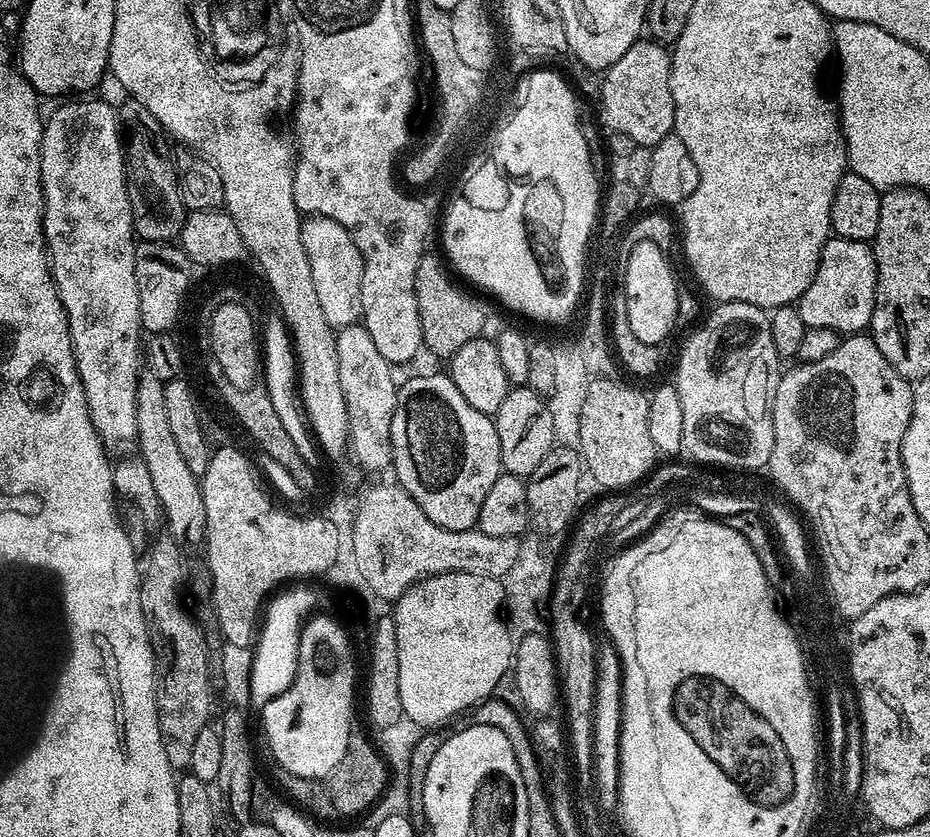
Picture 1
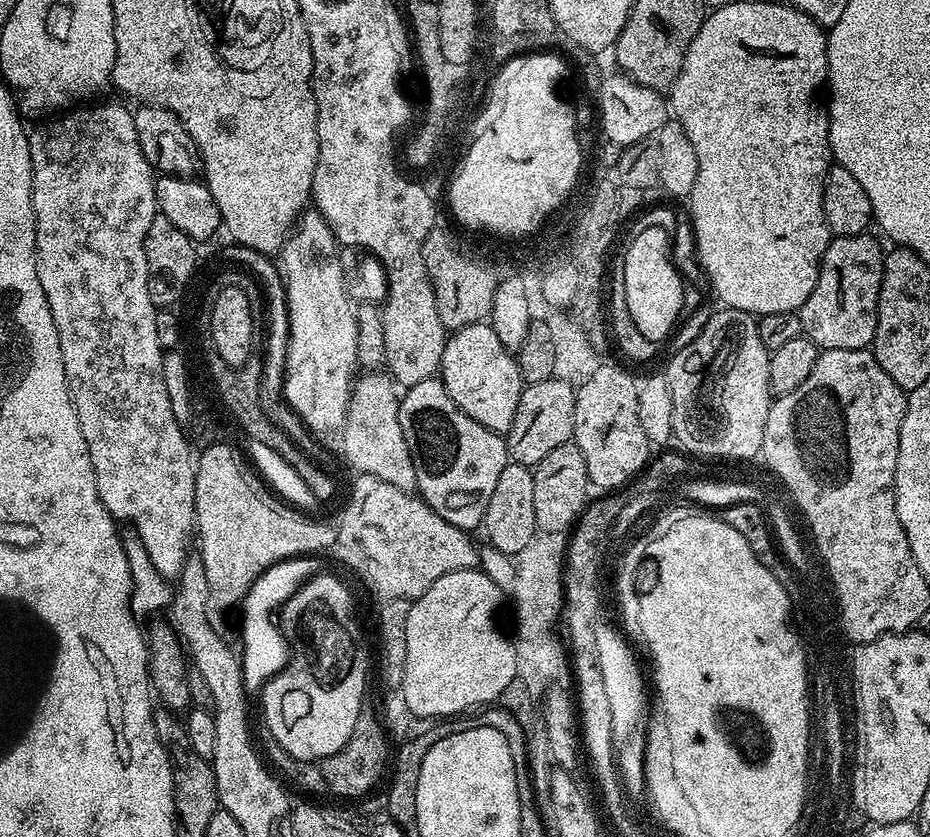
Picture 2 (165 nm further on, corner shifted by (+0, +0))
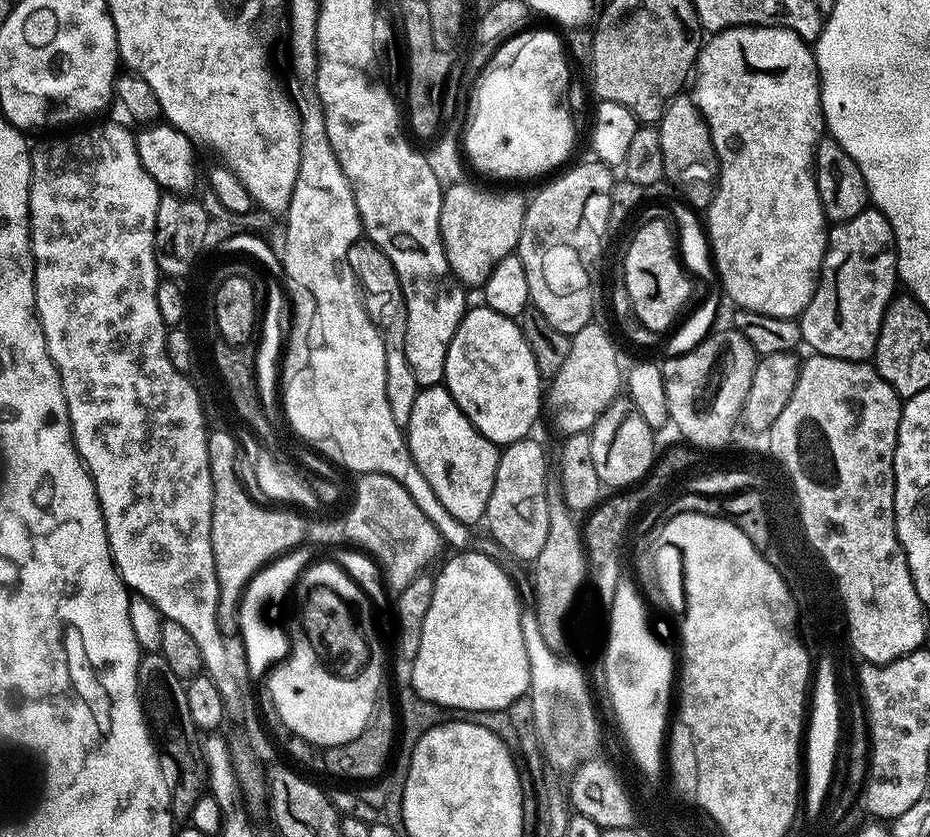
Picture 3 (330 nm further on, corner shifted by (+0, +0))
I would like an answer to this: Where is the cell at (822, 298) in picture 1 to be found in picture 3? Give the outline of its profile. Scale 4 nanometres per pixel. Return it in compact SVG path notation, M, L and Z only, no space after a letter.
M866 207L862 214L854 214L854 218L828 228L828 248L824 252L824 264L820 267L820 279L816 281L816 289L806 310L798 317L800 339L805 345L809 344L817 356L867 361L876 351L882 318L897 292L896 243L890 222L886 222L877 208Z

